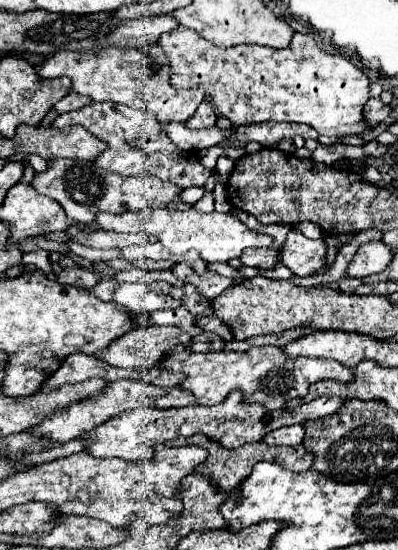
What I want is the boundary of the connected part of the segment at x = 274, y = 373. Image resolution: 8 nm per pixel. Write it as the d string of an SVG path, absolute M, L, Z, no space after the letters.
M177 346L171 353L175 356L175 368L172 372L182 372L186 378L178 384L194 394L196 404L200 406L212 406L222 402L232 390L240 390L246 404L262 404L268 410L282 408L288 400L306 396L308 386L326 378L332 378L336 382L350 382L354 378L352 370L342 366L336 360L324 360L324 358L288 358L280 348L276 346L262 346L262 348L250 348L248 352L206 352L196 354L190 350L184 350L183 346Z

